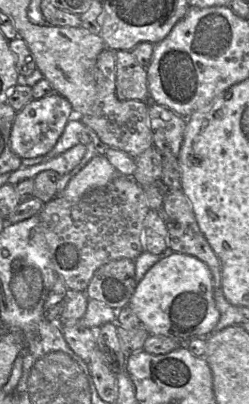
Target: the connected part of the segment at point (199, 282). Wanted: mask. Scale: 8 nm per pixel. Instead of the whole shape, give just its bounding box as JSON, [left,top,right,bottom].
[128,252,220,345]

